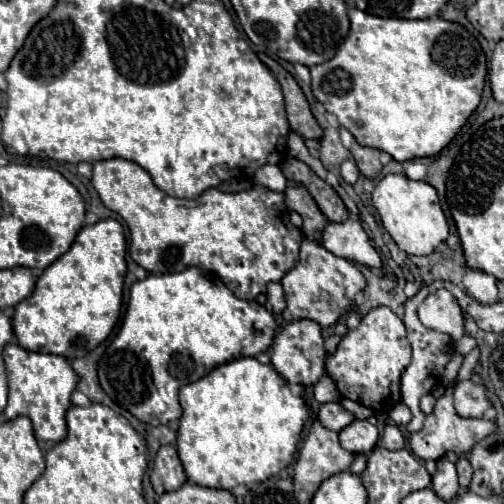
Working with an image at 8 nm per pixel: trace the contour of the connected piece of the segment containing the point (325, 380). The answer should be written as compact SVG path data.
M322 376L322 380L314 386L314 398L316 398L320 404L340 400L340 392L338 392L336 384L330 380L330 376Z

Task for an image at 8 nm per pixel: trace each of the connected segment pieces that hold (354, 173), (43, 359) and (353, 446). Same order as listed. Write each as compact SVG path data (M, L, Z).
M346 160L346 162L342 162L342 166L340 166L340 174L342 174L344 182L348 182L348 184L354 184L354 182L358 180L358 176L360 176L358 166L356 166L354 160Z
M8 344L4 348L4 364L8 372L8 406L4 410L6 420L28 416L38 442L60 442L66 436L64 414L70 406L70 394L76 388L78 374L62 356L28 352L18 344Z
M354 420L340 432L340 444L352 454L366 454L378 442L378 430L368 420Z

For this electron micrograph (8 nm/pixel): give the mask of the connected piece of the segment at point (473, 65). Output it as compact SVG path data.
M348 8L348 18L350 34L334 58L310 68L312 94L358 144L388 152L398 162L436 156L480 104L486 82L486 56L478 40L460 24L442 18L380 18L358 8Z

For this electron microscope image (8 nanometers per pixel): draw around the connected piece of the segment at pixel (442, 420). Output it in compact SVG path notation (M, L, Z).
M446 390L446 394L436 400L434 410L426 416L422 430L418 430L410 436L410 448L422 460L440 460L448 450L452 450L456 454L466 454L478 440L484 440L494 430L496 430L496 424L492 420L484 420L484 418L476 420L476 418L458 416L452 406L452 392Z

